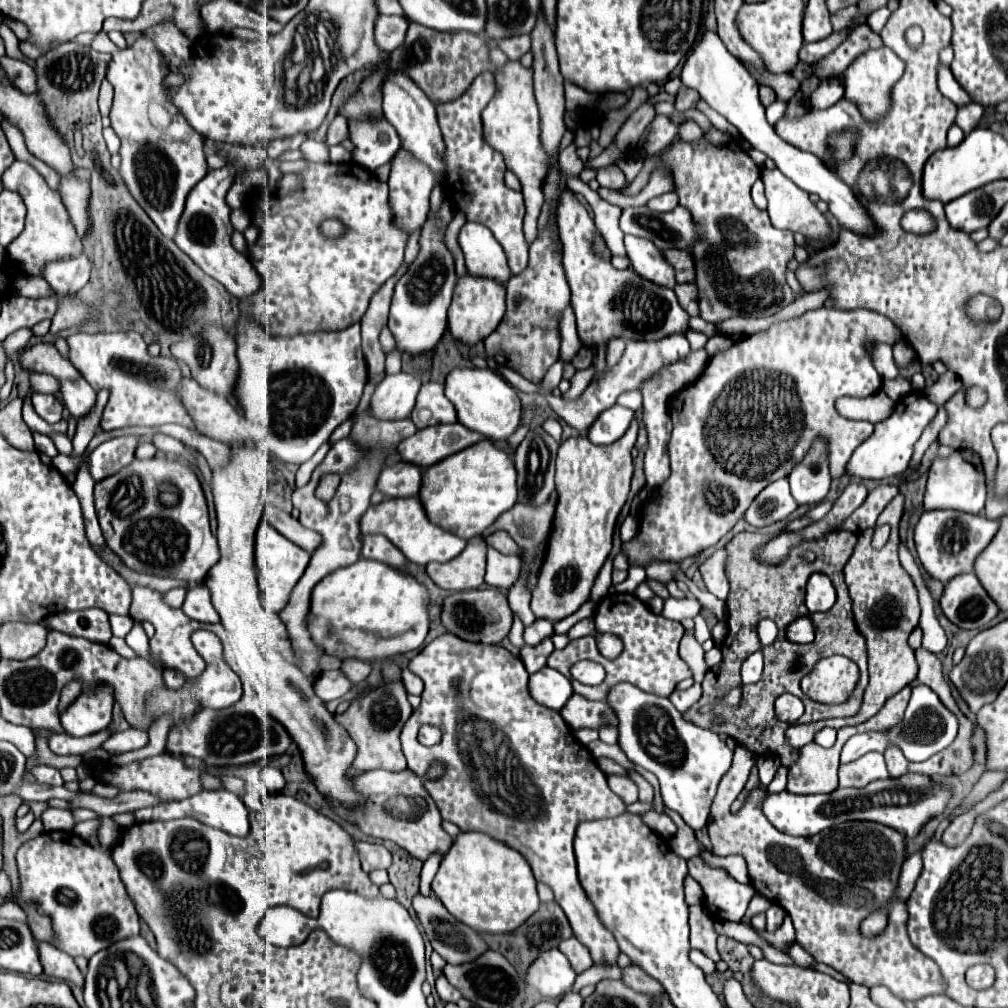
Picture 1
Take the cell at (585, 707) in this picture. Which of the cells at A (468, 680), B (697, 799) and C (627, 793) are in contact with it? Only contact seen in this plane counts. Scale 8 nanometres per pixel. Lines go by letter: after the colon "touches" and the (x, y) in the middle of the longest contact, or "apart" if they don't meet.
A: touches (565, 721)
B: touches (614, 711)
C: apart

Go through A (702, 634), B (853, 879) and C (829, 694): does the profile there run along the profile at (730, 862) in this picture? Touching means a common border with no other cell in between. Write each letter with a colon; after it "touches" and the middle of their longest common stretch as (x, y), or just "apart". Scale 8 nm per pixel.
A: apart
B: touches (740, 855)
C: apart

